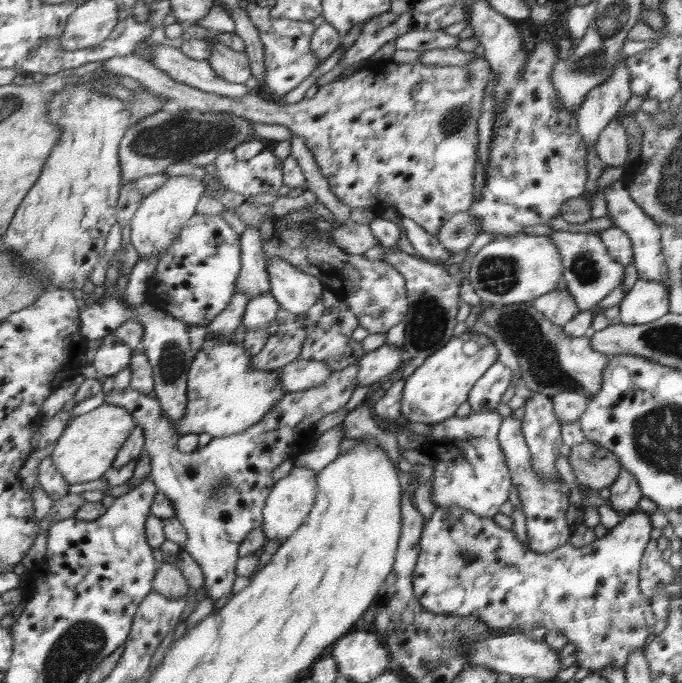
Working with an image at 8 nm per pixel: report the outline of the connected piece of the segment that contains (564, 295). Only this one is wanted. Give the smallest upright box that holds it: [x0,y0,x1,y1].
[533,291,580,327]

